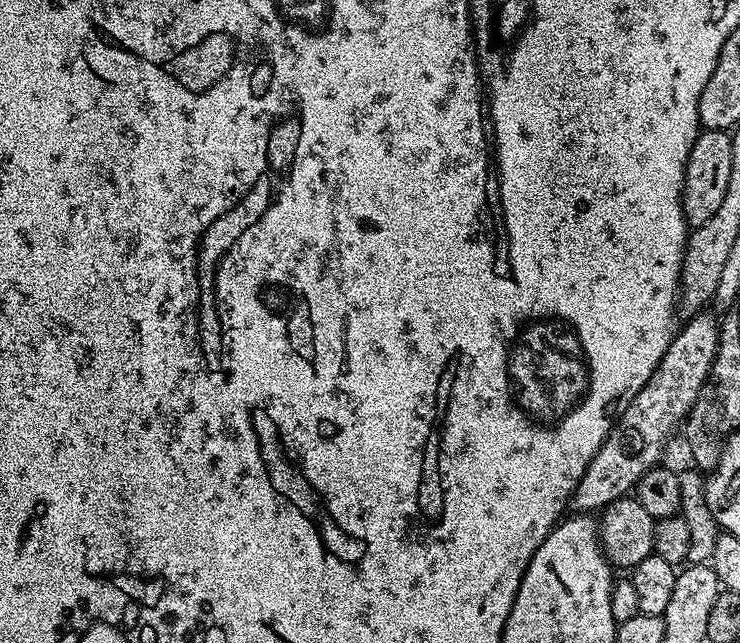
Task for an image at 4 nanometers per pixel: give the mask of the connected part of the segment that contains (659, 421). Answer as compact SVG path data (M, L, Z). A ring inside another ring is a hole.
M708 310L697 312L684 323L662 356L662 362L658 362L650 382L638 390L630 406L626 406L602 442L598 454L594 454L586 466L586 474L582 474L578 486L572 492L570 508L573 513L592 514L629 495L642 474L661 463L660 455L672 431L675 428L677 431L688 419L688 412L694 406L712 369L720 341L720 325L717 317Z

